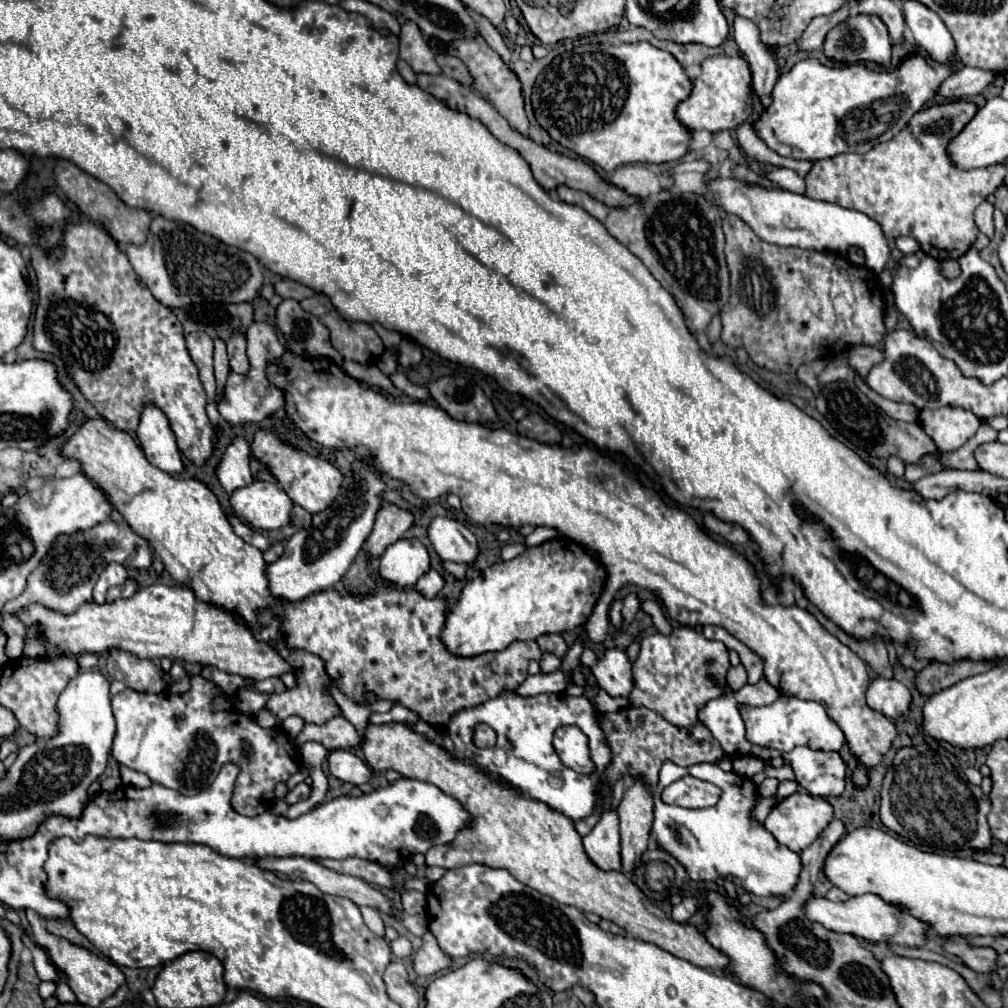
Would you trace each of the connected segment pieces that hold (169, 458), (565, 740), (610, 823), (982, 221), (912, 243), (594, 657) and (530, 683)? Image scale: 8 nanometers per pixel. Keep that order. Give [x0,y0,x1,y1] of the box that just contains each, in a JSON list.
[[137,405,183,475],[555,727,593,773],[583,777,625,871],[975,201,995,237],[897,237,921,255],[580,648,633,697],[517,671,569,697]]

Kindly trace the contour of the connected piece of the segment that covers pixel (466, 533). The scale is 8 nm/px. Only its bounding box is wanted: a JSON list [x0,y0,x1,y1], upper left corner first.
[429,517,479,565]

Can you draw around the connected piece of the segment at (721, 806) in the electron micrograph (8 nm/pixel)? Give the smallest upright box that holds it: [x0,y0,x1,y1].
[653,761,803,897]

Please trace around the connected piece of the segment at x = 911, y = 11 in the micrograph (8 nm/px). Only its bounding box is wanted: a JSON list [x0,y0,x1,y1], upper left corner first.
[903,1,959,63]

